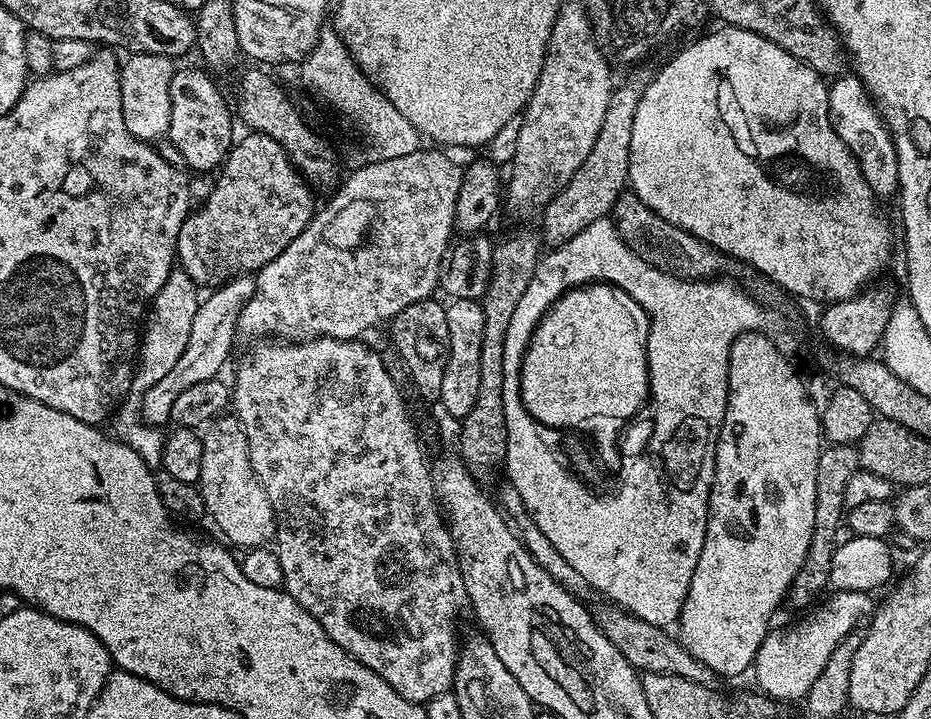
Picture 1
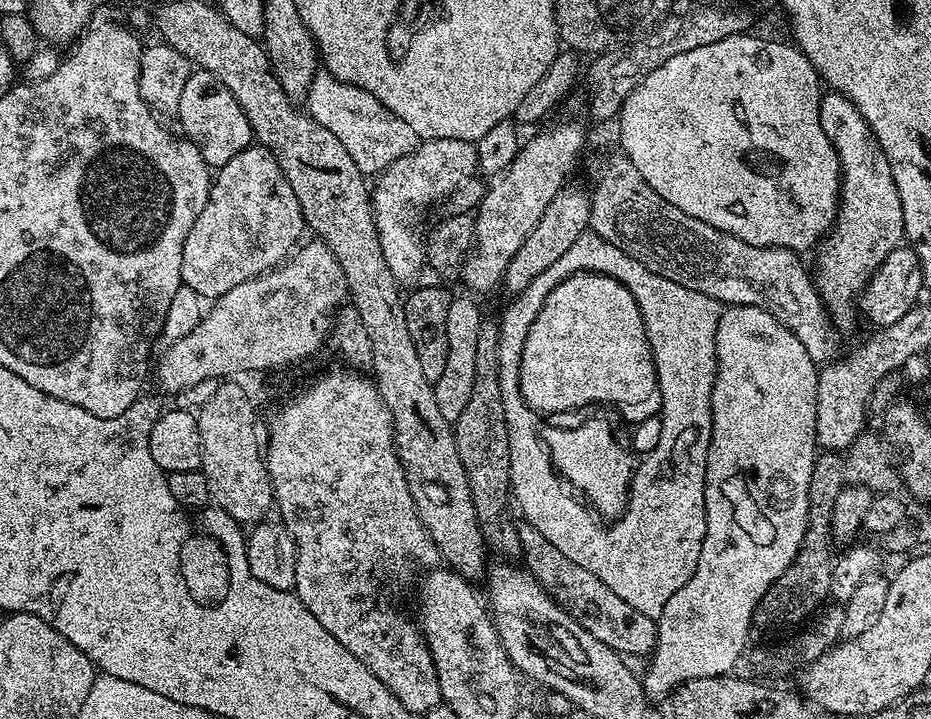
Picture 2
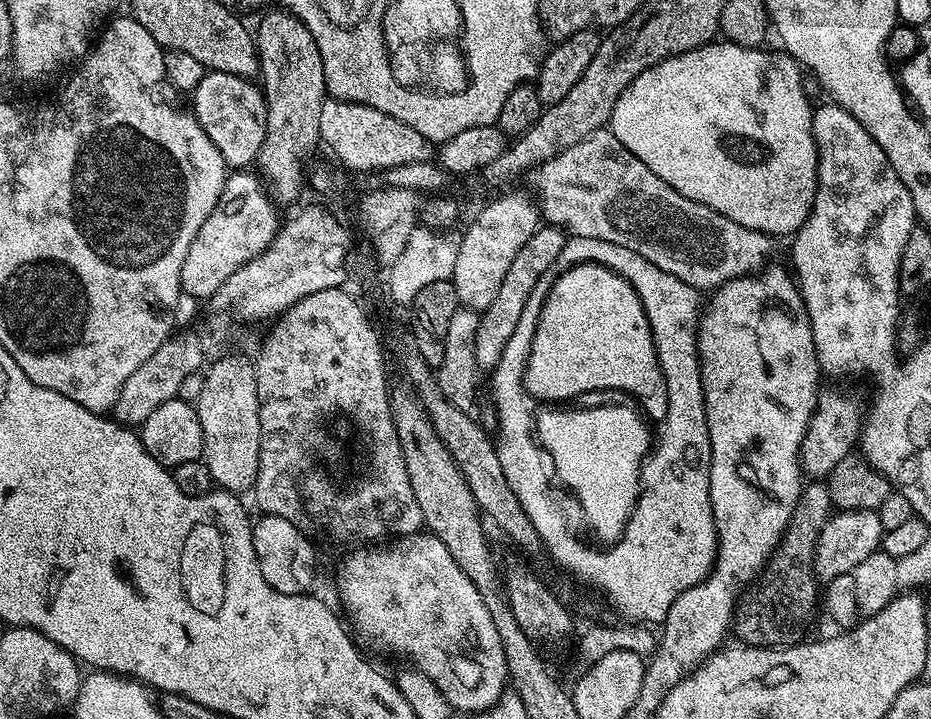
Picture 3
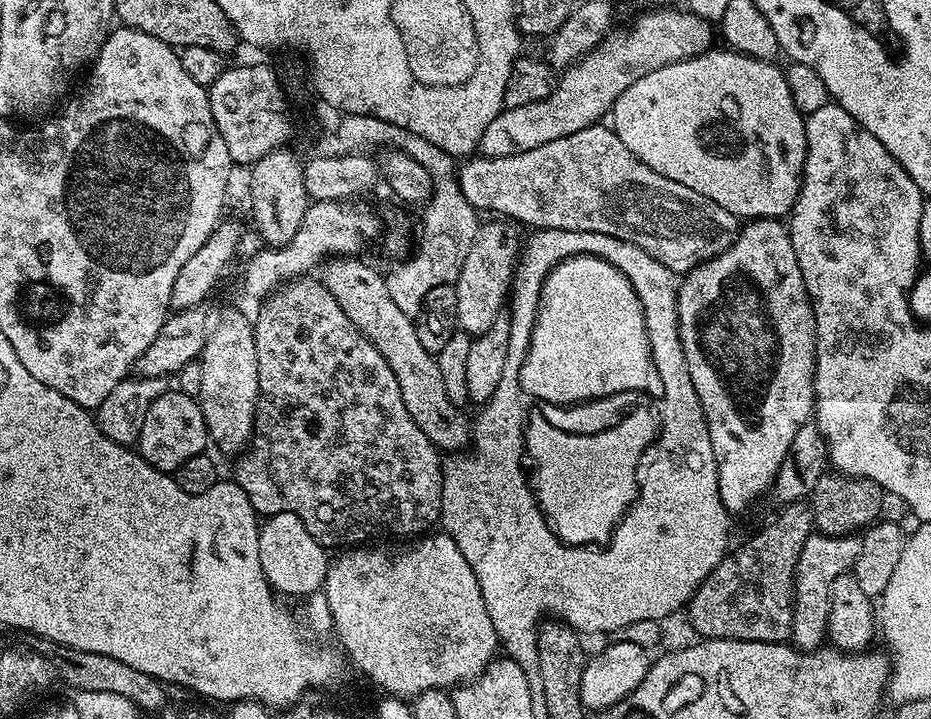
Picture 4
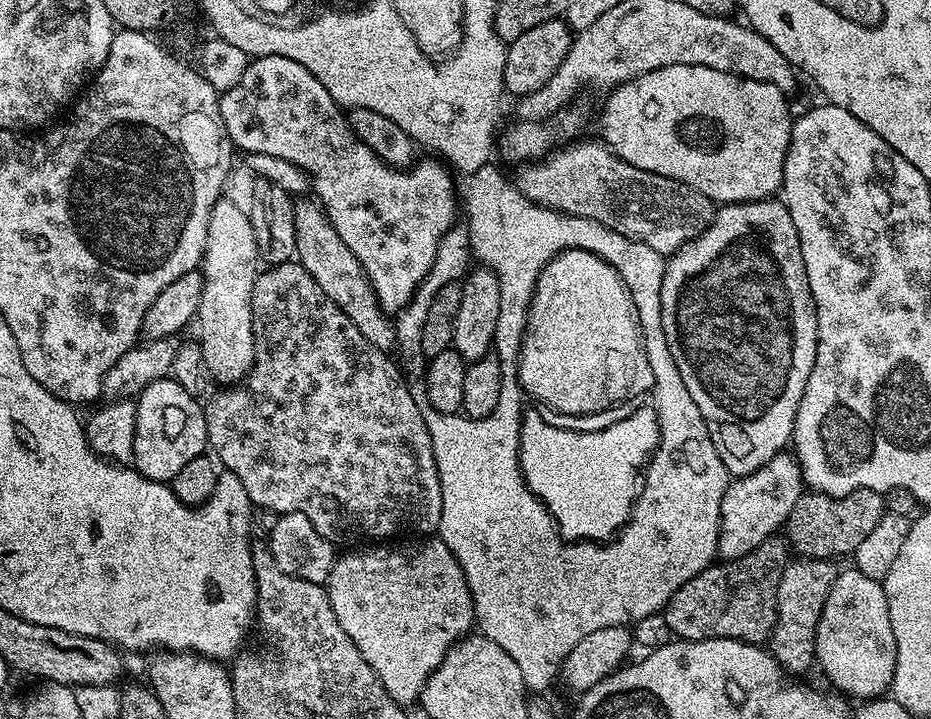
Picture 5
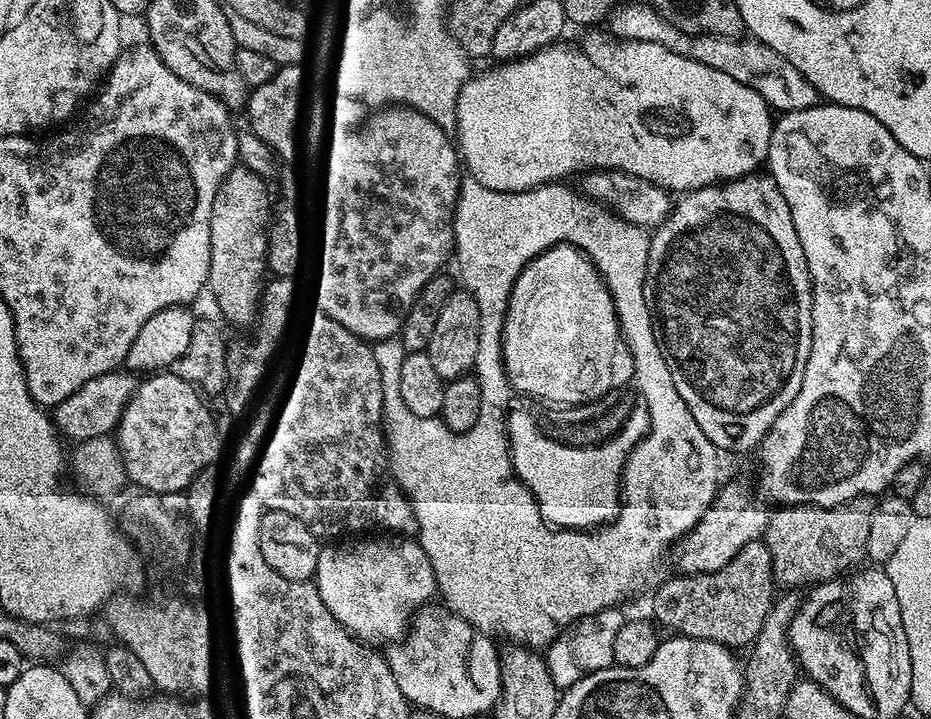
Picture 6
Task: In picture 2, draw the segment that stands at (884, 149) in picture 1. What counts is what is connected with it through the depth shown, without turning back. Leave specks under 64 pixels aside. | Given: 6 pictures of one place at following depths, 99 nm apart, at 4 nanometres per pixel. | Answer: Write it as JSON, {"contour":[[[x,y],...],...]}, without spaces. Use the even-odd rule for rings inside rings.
{"contour":[[[825,91],[820,97],[820,121],[822,130],[826,130],[840,159],[840,209],[836,211],[836,222],[832,225],[831,232],[815,249],[814,283],[833,325],[844,333],[851,330],[856,316],[858,320],[858,308],[854,301],[863,292],[878,268],[886,262],[888,255],[894,249],[901,247],[905,239],[902,198],[898,194],[898,186],[894,186],[894,174],[890,170],[890,162],[886,162],[882,146],[878,146],[878,138],[874,138],[866,118],[858,114],[858,106],[854,106],[850,98],[846,98],[841,92]]]}

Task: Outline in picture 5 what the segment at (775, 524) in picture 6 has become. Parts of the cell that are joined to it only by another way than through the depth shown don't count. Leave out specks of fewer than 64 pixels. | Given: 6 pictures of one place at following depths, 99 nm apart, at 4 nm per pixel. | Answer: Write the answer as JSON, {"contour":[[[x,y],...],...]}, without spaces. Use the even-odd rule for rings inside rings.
{"contour":[[[859,488],[845,496],[827,496],[808,490],[794,502],[794,510],[790,510],[786,539],[791,551],[800,558],[836,560],[840,556],[851,557],[862,538],[878,526],[885,514],[884,497],[874,490]]]}

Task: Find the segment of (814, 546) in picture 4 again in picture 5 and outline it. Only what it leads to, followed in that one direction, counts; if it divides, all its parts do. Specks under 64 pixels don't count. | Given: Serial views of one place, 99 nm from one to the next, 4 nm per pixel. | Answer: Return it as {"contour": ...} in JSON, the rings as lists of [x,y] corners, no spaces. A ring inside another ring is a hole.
{"contour":[[[792,558],[782,570],[782,582],[778,582],[778,606],[776,607],[776,625],[772,627],[772,635],[766,641],[766,647],[777,662],[784,667],[784,671],[793,678],[803,677],[803,672],[808,672],[814,668],[816,664],[816,631],[818,630],[818,618],[822,618],[822,606],[826,602],[826,598],[830,594],[830,586],[834,586],[838,575],[838,566],[836,560],[809,560],[807,558]]]}

